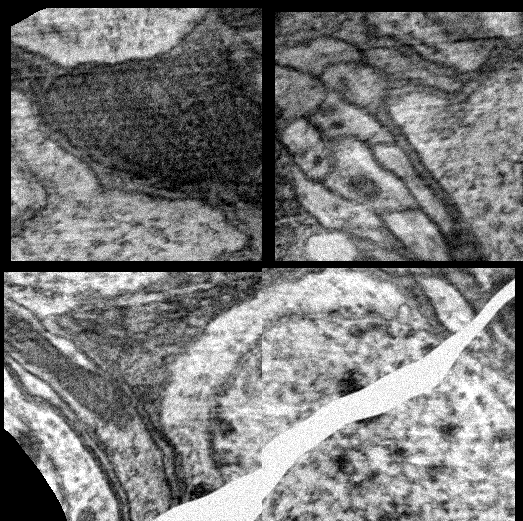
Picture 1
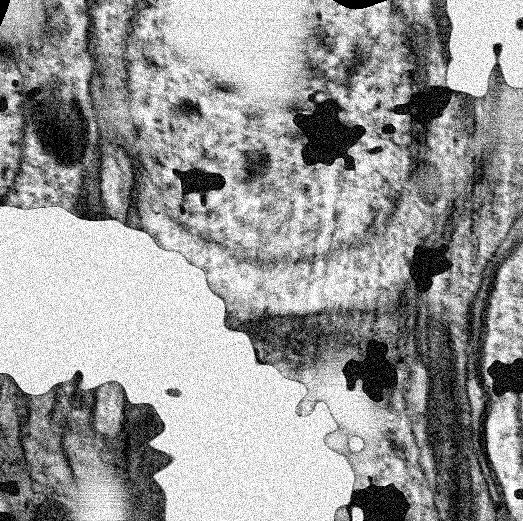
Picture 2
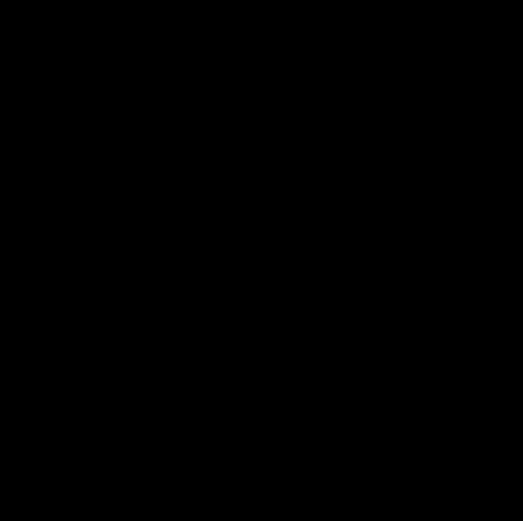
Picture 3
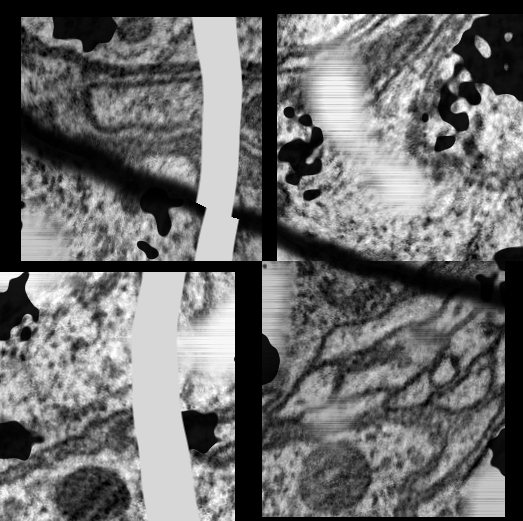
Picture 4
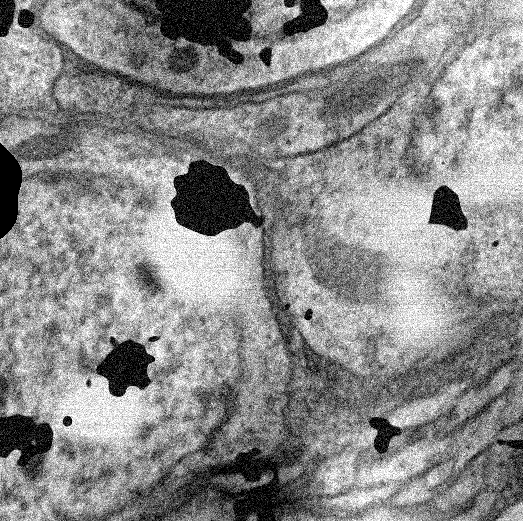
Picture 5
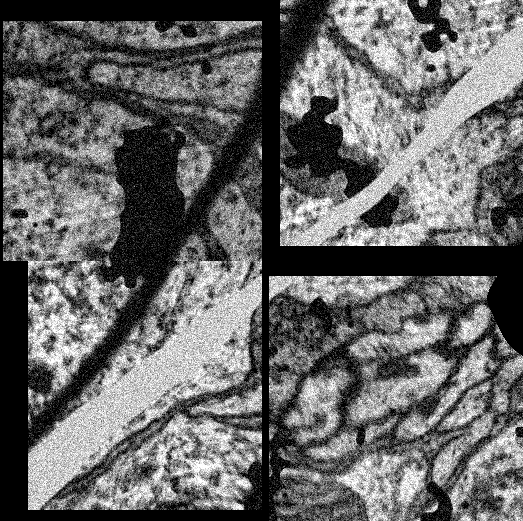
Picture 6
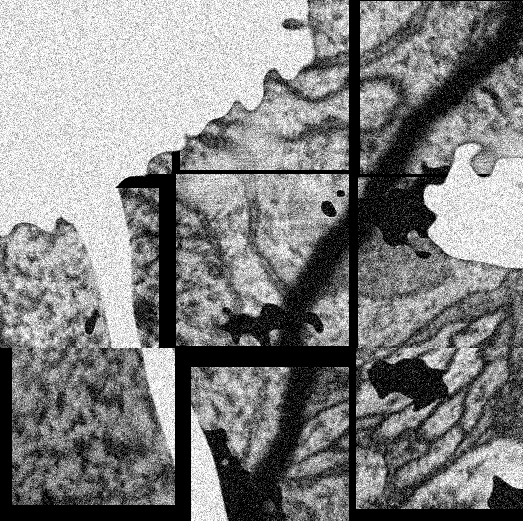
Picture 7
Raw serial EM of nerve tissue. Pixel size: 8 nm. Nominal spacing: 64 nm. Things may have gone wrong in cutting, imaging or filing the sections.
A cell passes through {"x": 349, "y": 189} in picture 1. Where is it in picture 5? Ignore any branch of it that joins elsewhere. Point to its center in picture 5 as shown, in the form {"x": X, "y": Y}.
{"x": 395, "y": 461}

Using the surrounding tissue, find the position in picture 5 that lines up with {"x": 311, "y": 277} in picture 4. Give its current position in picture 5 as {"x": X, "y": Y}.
{"x": 316, "y": 373}

